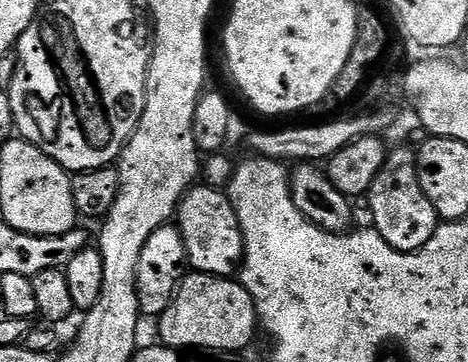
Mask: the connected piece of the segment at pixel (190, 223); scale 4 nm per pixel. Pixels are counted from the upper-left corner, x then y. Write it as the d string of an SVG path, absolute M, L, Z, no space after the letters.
M205 184L192 186L179 203L176 222L185 240L187 263L191 269L218 277L231 277L235 273L236 265L245 254L245 246L239 218L225 191Z

